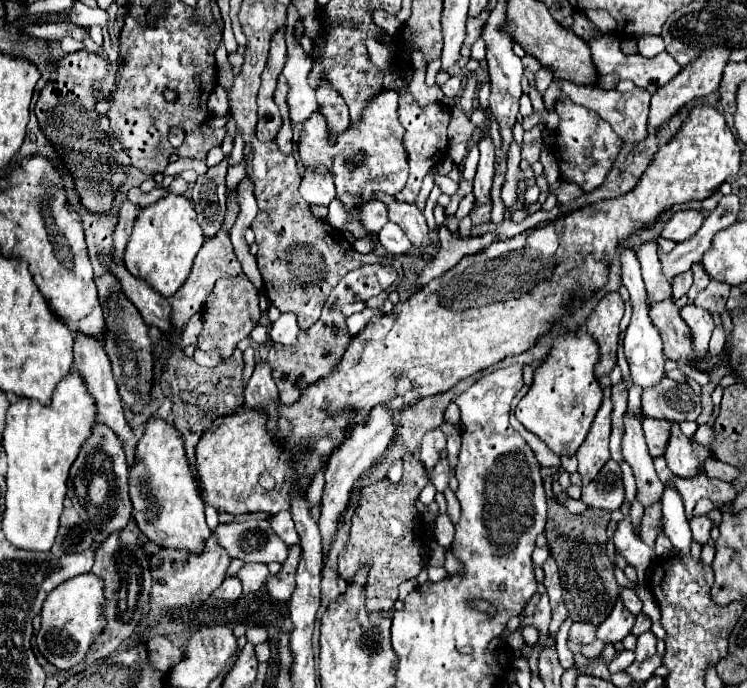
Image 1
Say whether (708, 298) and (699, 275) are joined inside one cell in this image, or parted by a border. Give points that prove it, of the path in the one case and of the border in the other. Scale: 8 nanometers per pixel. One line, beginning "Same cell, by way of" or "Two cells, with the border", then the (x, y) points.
Two cells, with the border (692, 302), (699, 295), (699, 292), (701, 292), (701, 290), (707, 288), (709, 282), (712, 279)

